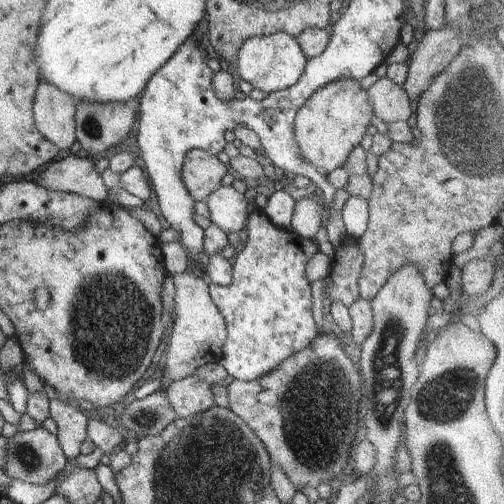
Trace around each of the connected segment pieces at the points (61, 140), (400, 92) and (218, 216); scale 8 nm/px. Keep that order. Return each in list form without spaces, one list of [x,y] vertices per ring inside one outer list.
[[[40,79],[34,97],[33,116],[38,132],[58,150],[68,150],[77,140],[76,104],[70,94]]]
[[[384,77],[375,82],[367,91],[373,114],[386,124],[394,121],[407,122],[412,116],[413,102],[400,85]]]
[[[232,185],[218,187],[206,200],[211,222],[227,235],[243,230],[251,209],[246,201],[248,195],[240,193]]]

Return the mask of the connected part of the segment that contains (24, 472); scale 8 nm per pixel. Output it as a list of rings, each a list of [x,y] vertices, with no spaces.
[[[43,426],[28,432],[18,431],[14,436],[8,437],[6,444],[8,444],[8,462],[6,462],[4,470],[11,479],[45,485],[52,481],[56,474],[64,471],[69,462],[57,436],[50,434]]]

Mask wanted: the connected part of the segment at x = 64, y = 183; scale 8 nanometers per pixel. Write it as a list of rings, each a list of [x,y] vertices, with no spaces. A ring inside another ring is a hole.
[[[70,154],[60,161],[52,161],[33,182],[46,190],[70,192],[105,203],[109,190],[102,182],[95,165],[96,161],[94,156],[84,158]]]

